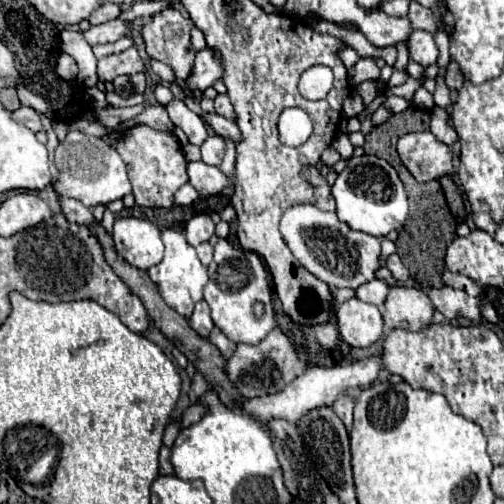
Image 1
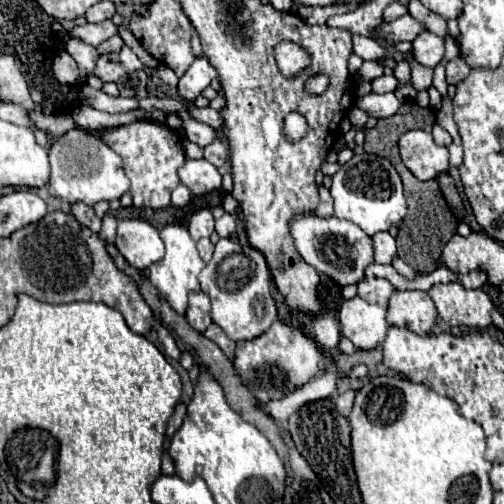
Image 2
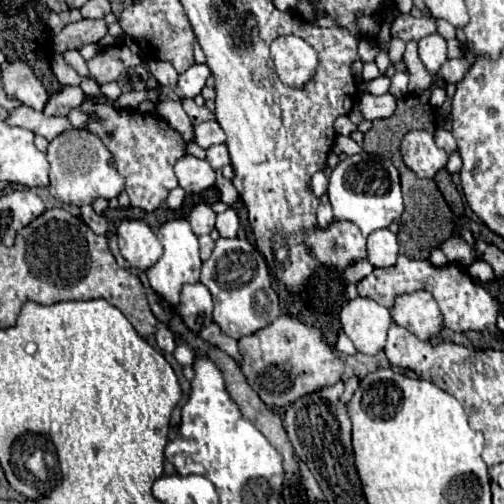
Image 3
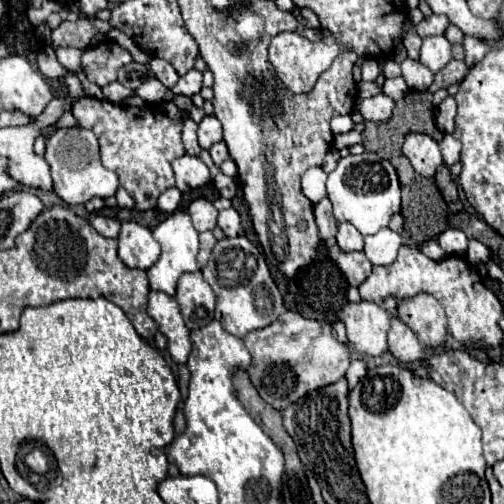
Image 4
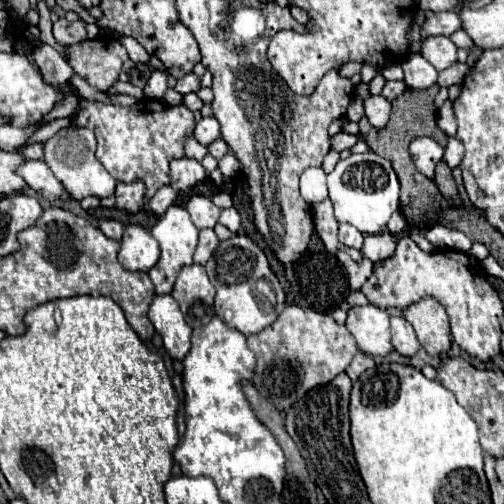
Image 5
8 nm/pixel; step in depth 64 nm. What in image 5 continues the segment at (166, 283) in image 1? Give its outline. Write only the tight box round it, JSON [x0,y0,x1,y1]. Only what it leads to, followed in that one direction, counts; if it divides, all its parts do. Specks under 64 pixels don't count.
[148,206,198,294]

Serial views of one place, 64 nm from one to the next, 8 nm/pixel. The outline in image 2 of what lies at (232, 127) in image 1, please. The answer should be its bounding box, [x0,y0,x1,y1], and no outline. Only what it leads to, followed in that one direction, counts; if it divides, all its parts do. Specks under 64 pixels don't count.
[190,108,224,130]

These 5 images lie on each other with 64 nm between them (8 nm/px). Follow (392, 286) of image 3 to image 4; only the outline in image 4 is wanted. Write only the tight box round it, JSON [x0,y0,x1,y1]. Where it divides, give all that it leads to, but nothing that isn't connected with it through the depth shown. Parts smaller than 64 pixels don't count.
[358,246,502,346]

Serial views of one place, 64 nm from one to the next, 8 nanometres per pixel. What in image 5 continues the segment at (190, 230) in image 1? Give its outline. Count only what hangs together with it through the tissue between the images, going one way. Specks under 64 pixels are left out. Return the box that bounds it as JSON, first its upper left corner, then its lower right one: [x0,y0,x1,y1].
[186,196,220,230]

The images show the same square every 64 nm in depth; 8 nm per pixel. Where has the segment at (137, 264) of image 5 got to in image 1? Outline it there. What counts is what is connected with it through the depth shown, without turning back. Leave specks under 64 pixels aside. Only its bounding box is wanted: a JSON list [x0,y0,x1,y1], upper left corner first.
[112,218,164,270]

